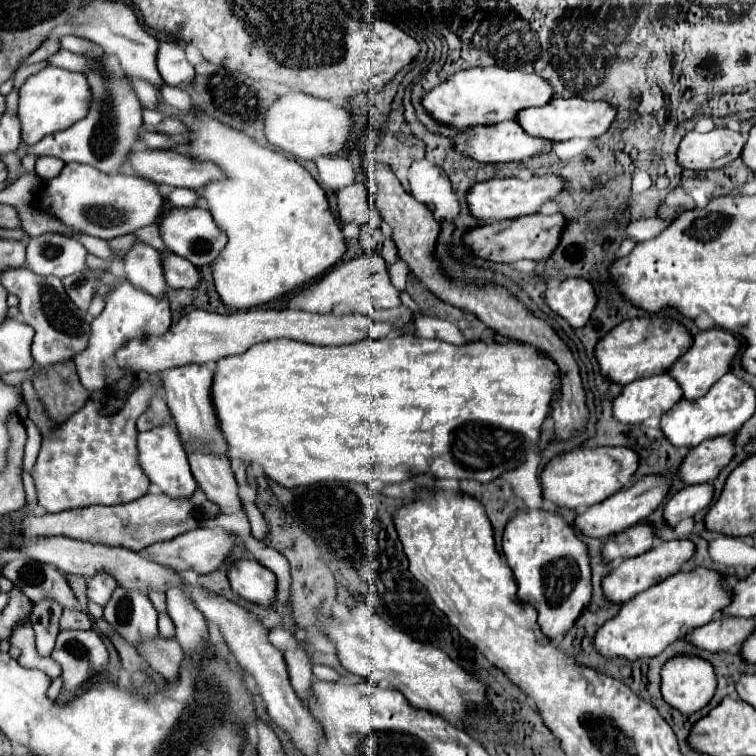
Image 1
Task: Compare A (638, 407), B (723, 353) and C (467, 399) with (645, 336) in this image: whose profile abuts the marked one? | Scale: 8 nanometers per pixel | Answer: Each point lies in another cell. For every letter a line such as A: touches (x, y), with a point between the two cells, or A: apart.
A: touches (644, 377)
B: touches (679, 356)
C: apart

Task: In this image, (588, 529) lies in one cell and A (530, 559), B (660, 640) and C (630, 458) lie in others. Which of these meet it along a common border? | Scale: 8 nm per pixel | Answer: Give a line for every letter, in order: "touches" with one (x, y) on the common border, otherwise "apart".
A: touches (576, 529)
B: apart
C: touches (608, 497)

